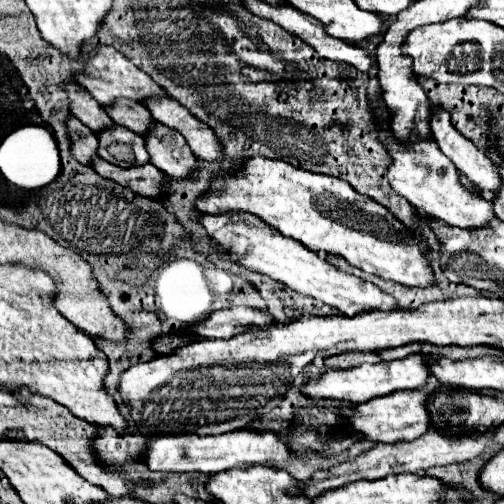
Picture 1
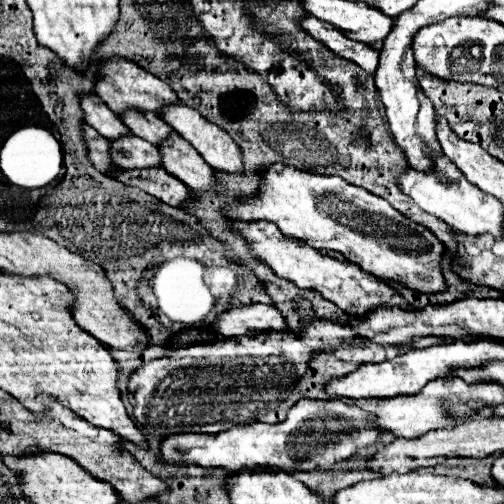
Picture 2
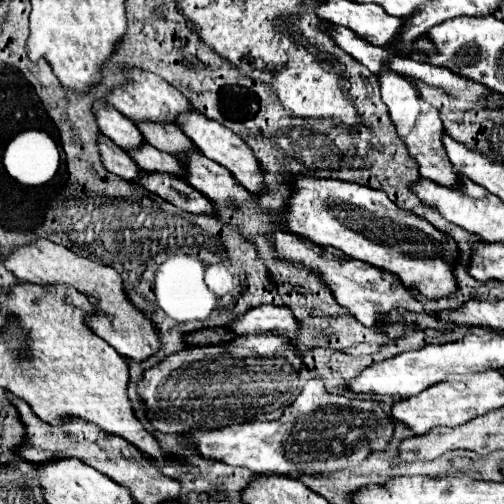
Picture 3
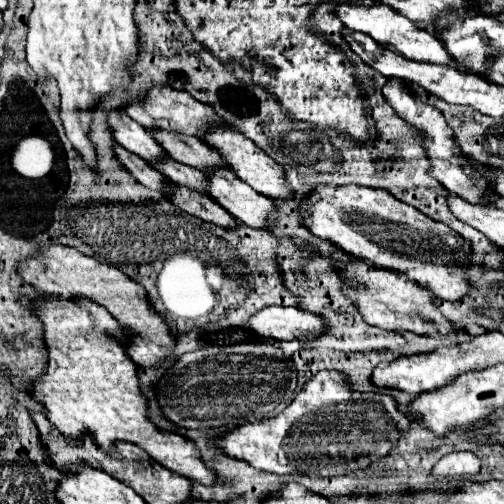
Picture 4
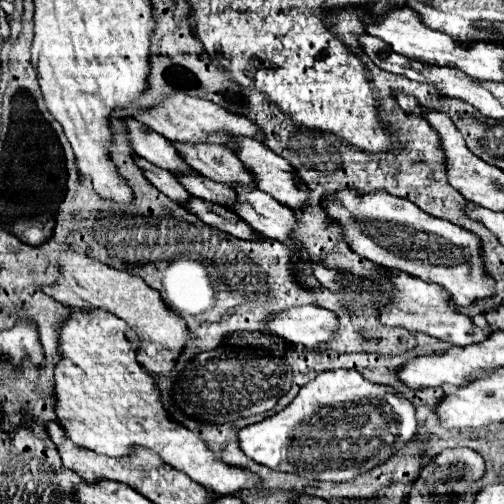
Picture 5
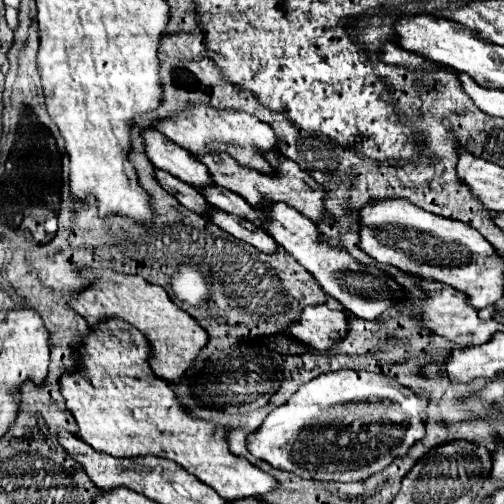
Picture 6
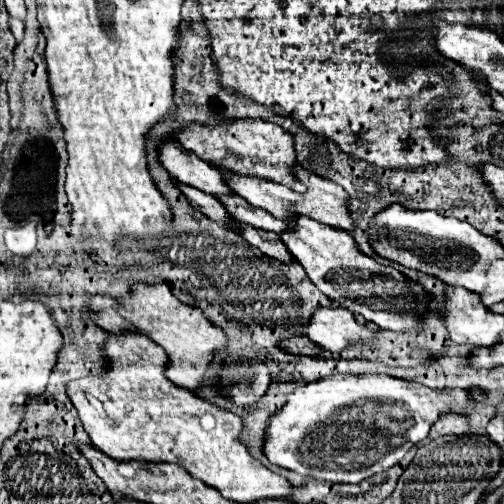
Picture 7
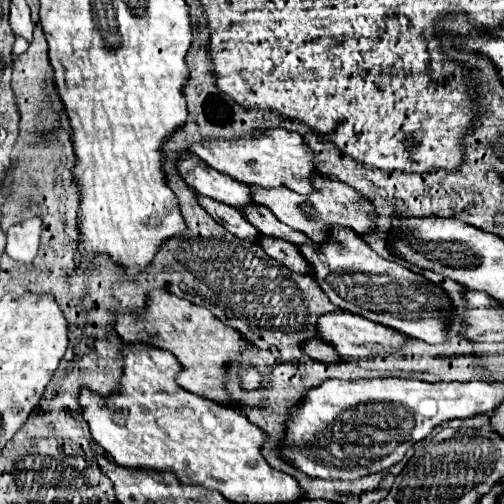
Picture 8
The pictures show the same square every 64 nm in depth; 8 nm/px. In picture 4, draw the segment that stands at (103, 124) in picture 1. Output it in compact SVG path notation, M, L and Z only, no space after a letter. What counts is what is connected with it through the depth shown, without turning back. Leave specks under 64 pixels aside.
M112 112L108 116L108 126L114 132L116 142L140 158L148 162L162 162L168 158L164 148L156 142L154 132L128 118L126 112Z

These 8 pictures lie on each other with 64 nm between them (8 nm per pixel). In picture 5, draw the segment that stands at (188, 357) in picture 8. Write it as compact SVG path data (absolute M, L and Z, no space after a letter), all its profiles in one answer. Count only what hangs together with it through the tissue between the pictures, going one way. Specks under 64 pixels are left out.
M72 252L62 254L60 266L62 266L62 276L54 286L46 286L44 292L52 294L60 304L70 308L80 308L80 310L104 308L110 314L122 318L132 328L136 328L142 340L140 364L144 364L144 370L150 374L164 374L164 376L172 374L172 368L176 366L178 358L182 356L186 346L196 340L196 336L190 332L186 320L164 304L158 290L150 288L140 276L100 264L98 260L88 258L86 254L72 254Z

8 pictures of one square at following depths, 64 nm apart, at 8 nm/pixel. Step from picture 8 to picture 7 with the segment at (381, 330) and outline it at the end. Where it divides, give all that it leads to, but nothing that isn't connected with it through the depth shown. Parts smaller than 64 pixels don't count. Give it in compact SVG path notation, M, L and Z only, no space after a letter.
M320 308L312 314L312 320L310 320L310 326L306 328L304 332L312 342L316 342L320 348L328 350L328 352L342 352L344 348L348 348L348 344L354 344L354 342L362 342L362 344L370 344L378 330L374 330L372 326L368 324L360 324L352 312L348 312L346 308Z

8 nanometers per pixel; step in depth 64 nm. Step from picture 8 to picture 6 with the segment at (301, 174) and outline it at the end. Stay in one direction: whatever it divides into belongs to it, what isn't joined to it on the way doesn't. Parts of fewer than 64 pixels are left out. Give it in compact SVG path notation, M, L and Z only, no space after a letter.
M190 108L184 112L184 116L176 116L172 120L164 120L156 124L156 130L160 130L166 138L176 142L178 146L186 148L194 156L214 154L214 152L228 152L242 168L258 170L268 176L276 176L278 172L270 166L266 160L268 152L274 152L276 156L282 156L278 146L278 136L272 130L270 124L260 122L258 118L244 114L244 112L216 112L214 108Z

